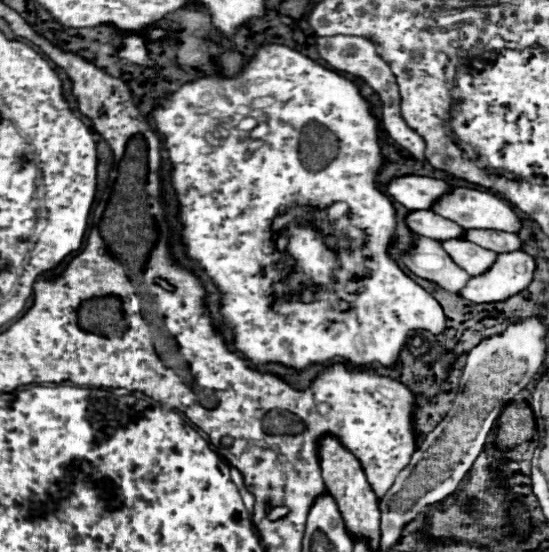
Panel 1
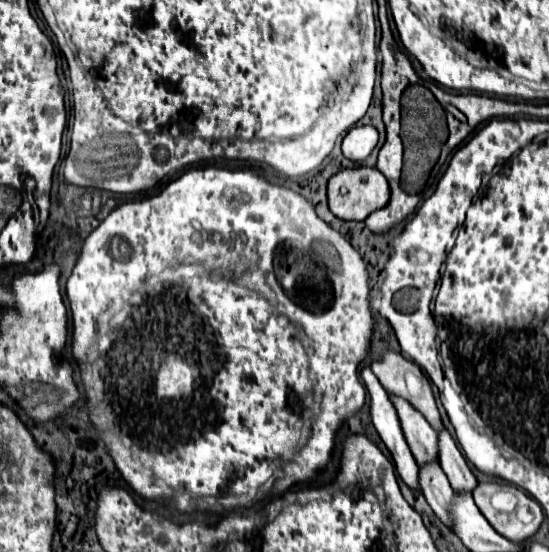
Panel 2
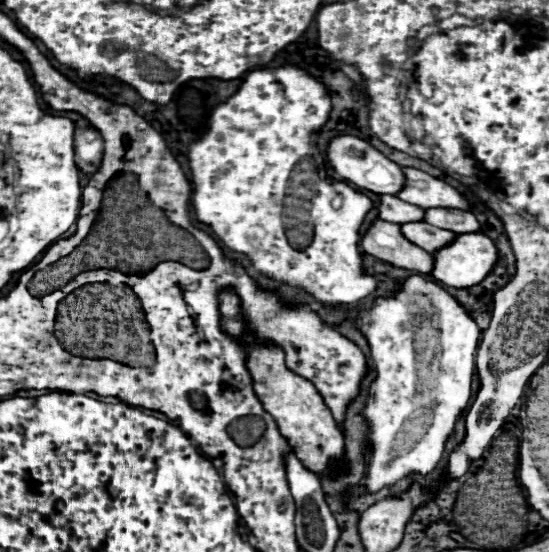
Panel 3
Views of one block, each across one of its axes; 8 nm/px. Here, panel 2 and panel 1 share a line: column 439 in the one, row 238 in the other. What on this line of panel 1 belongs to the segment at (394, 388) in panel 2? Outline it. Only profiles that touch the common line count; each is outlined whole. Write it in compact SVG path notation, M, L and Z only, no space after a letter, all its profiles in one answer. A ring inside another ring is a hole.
M414 234L412 246L400 256L400 262L418 278L430 280L448 292L458 294L470 274L452 262L452 258L432 238Z

